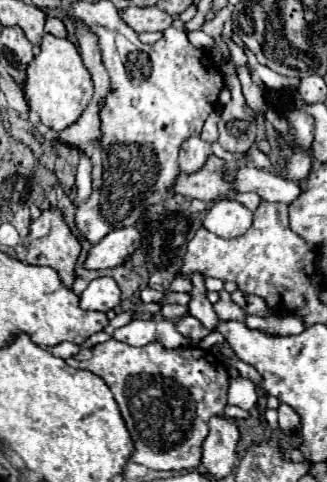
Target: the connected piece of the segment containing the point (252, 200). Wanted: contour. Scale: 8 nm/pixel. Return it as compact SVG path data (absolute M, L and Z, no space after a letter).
M248 192L248 194L236 194L234 198L236 198L240 204L244 204L248 210L256 210L256 206L262 202L260 196L258 196L258 194L252 194L252 192Z

